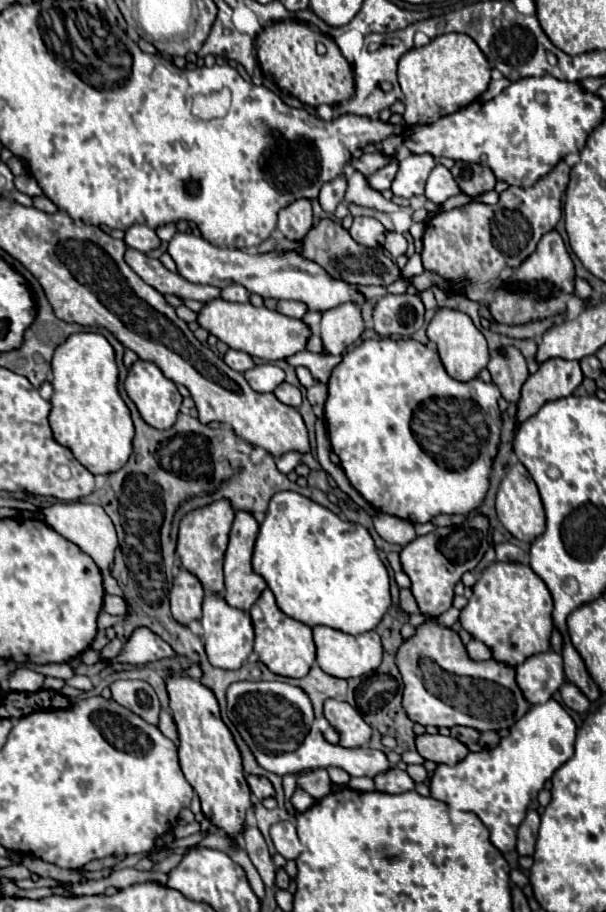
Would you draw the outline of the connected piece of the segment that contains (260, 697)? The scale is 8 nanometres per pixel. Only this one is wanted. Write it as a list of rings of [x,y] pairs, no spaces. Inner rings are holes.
[[[235,682],[227,690],[227,716],[235,722],[243,740],[249,744],[261,768],[285,776],[293,772],[311,772],[315,768],[339,766],[349,776],[375,778],[391,768],[381,750],[331,746],[319,732],[311,732],[313,708],[307,694],[285,682]]]

